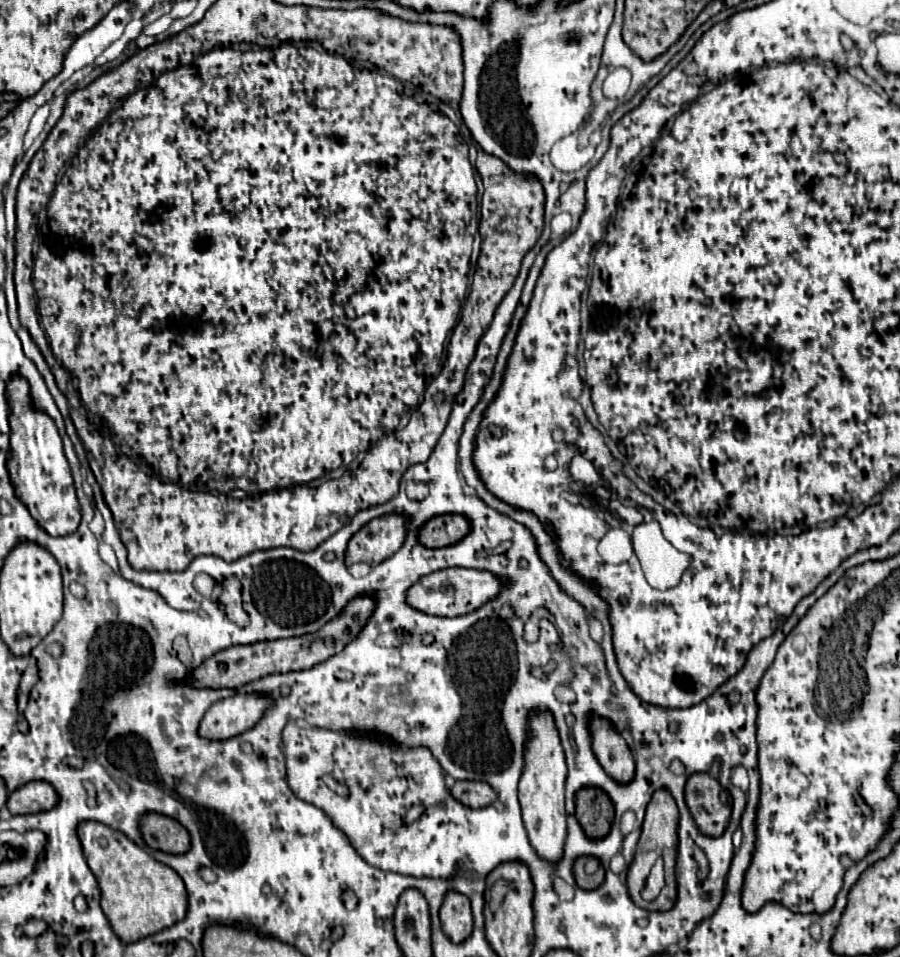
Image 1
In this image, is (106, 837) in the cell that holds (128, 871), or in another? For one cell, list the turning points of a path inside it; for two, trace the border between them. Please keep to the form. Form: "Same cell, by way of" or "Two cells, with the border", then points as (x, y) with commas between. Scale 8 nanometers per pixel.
Same cell, by way of (119, 853)

